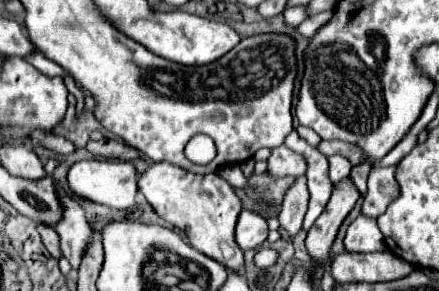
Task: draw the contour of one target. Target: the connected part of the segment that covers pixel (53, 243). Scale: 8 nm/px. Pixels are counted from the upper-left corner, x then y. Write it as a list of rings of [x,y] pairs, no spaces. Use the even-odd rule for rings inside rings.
[[[39,226],[39,232],[41,232],[43,244],[45,244],[45,248],[49,250],[49,254],[51,254],[55,260],[59,260],[59,258],[63,256],[63,252],[61,252],[61,248],[59,248],[59,236],[57,236],[57,232],[55,232],[53,228],[41,228],[41,226]]]

